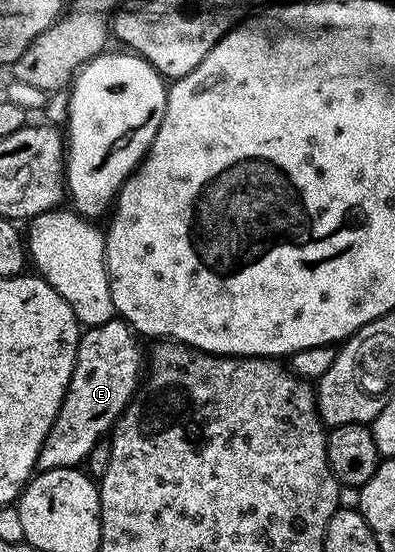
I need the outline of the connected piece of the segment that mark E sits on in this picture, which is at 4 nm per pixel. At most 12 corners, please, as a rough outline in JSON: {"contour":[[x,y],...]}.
{"contour":[[119,317],[79,336],[37,472],[77,468],[135,396],[146,355]]}

